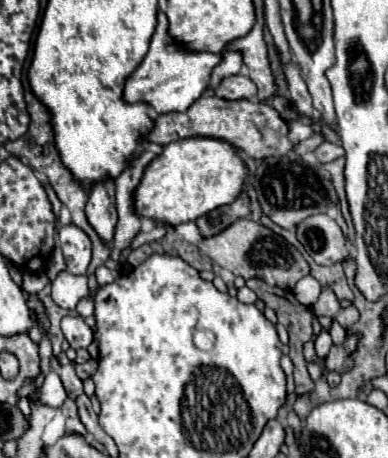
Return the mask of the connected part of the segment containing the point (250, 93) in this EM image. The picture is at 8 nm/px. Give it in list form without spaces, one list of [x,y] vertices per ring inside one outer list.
[[[236,74],[222,80],[222,84],[216,90],[216,96],[226,100],[242,100],[242,98],[252,100],[256,98],[256,84],[248,76]]]

